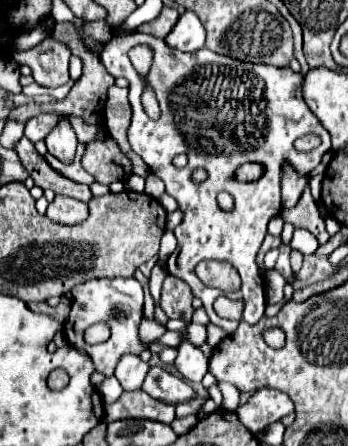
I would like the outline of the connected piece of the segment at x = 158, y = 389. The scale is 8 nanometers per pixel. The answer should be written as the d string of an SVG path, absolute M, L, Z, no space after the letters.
M151 368L145 382L143 382L143 390L155 398L155 400L161 400L165 404L185 404L185 402L191 402L197 392L185 382L181 380L179 376L163 370L163 368Z

